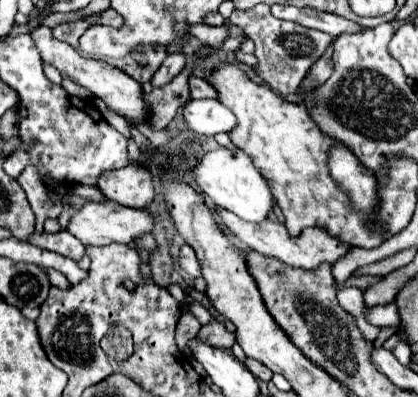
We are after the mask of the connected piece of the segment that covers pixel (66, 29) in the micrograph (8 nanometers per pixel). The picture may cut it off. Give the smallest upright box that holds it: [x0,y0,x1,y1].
[52,20,90,48]

